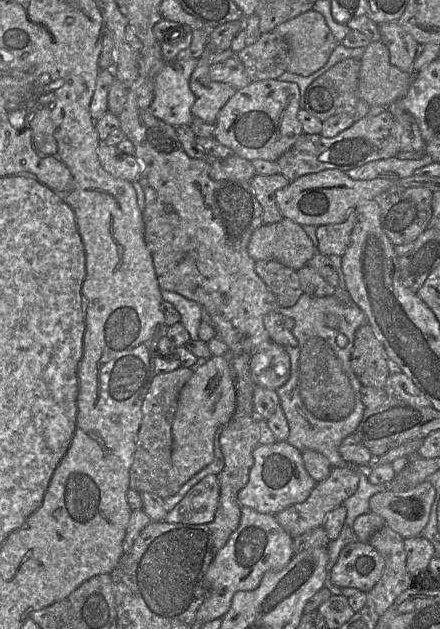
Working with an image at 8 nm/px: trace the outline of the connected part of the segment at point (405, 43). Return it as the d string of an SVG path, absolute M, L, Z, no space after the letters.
M397 22L378 24L381 41L388 47L390 62L400 70L414 73L413 63L418 42Z

